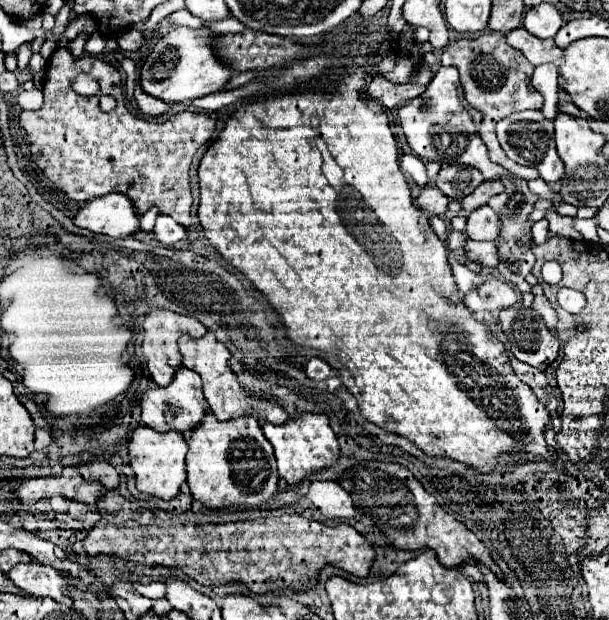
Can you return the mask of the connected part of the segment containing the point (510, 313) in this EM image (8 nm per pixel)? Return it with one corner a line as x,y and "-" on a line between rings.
532,307
502,309
500,327
518,361
544,371
558,357
558,337
546,329
544,319

